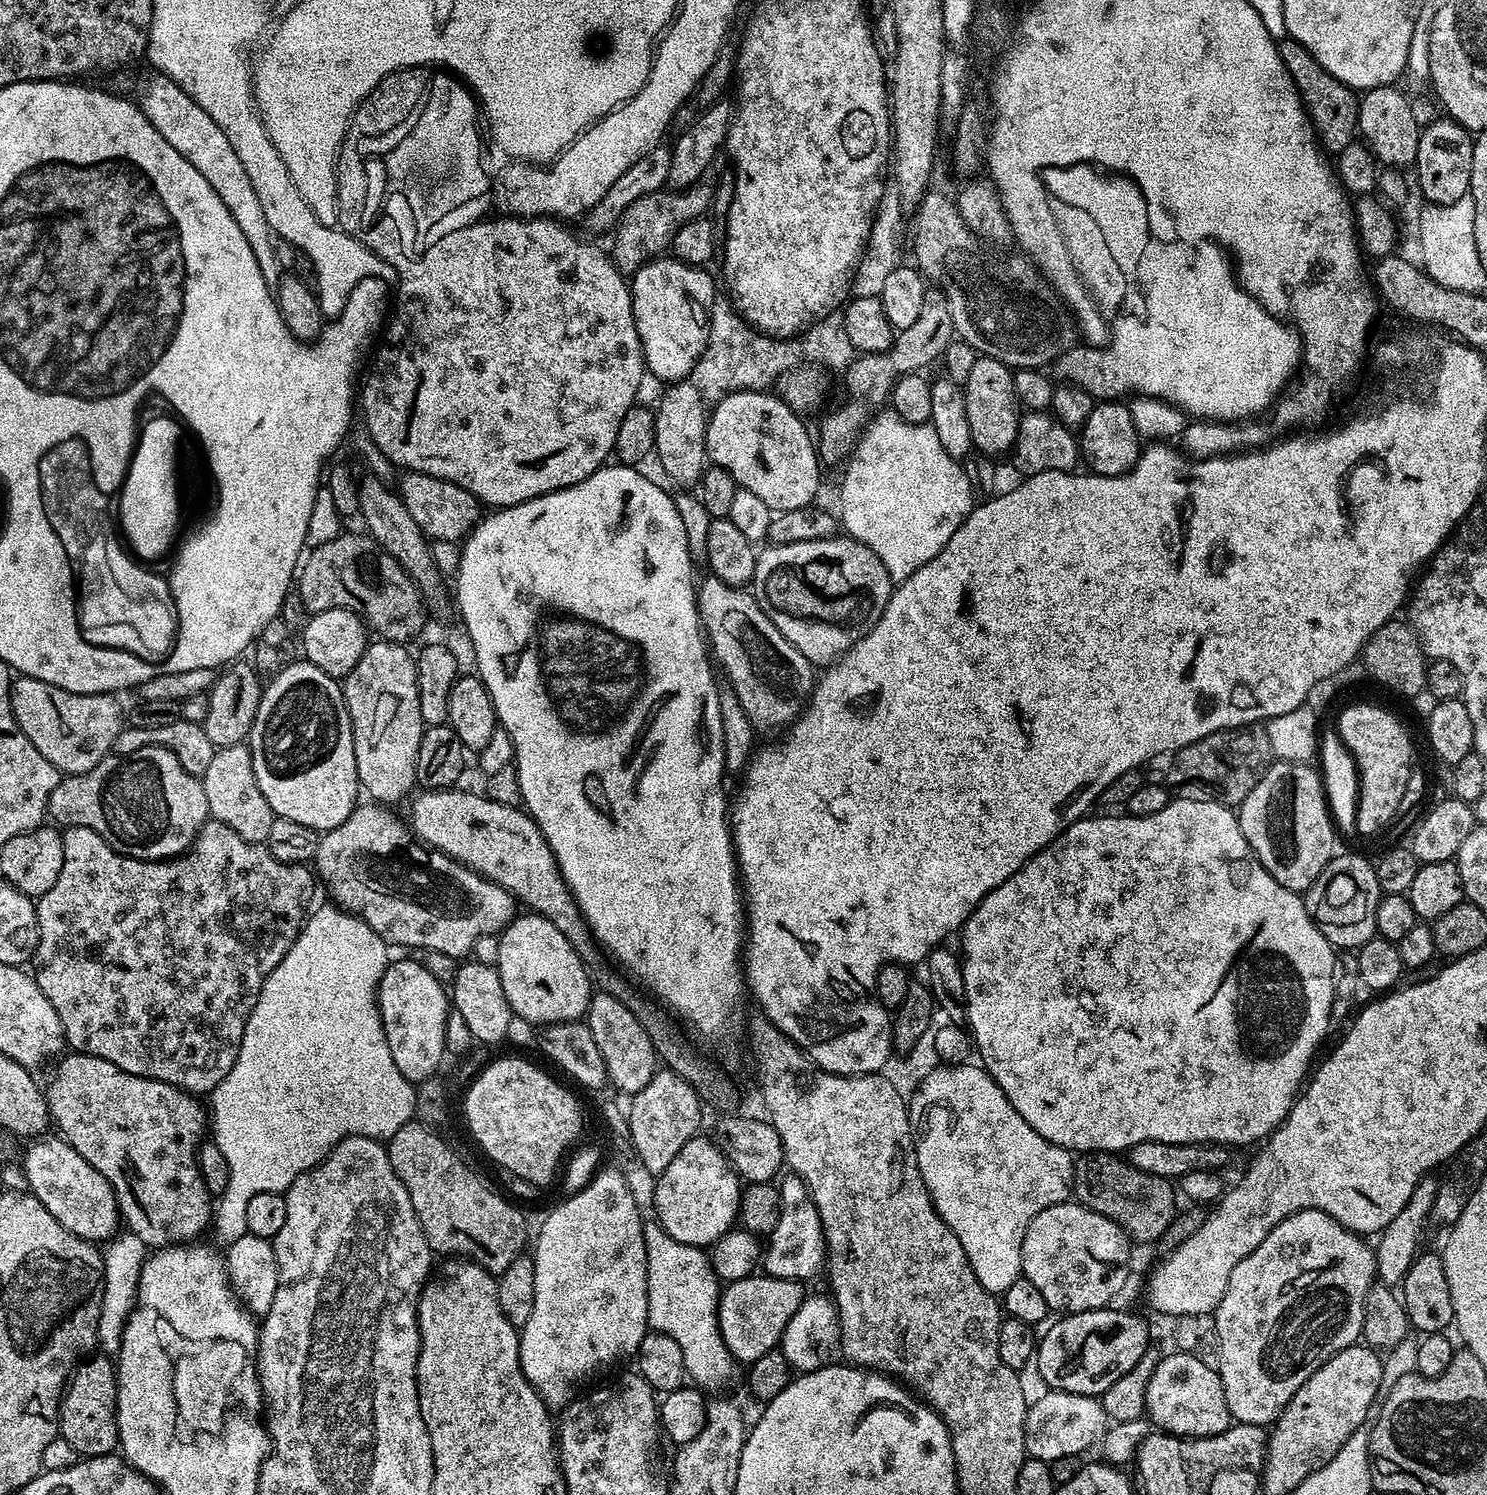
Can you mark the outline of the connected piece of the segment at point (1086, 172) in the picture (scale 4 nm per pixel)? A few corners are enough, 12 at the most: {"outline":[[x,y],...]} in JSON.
{"outline":[[1095,164],[1046,168],[1055,195],[1088,209],[1120,268],[1157,237],[1150,201]]}

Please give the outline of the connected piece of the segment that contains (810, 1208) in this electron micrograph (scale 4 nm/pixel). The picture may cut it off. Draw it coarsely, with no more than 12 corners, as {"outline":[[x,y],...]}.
{"outline":[[778,1184],[778,1226],[762,1268],[808,1282],[826,1264],[824,1231],[808,1187]]}

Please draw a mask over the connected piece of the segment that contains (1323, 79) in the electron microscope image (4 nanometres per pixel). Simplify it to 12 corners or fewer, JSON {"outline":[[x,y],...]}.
{"outline":[[1298,41],[1278,51],[1321,149],[1339,154],[1358,136],[1357,93]]}

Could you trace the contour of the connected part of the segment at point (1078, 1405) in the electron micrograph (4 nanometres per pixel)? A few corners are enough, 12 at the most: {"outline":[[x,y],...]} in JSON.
{"outline":[[1044,1390],[1028,1405],[1033,1460],[1079,1457],[1105,1439],[1097,1397]]}

